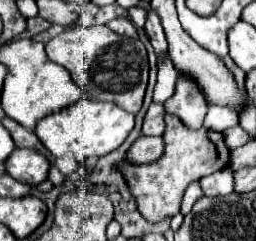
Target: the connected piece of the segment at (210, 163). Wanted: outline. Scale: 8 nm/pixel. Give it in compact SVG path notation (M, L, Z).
M165 115L167 129L163 133L165 139L165 153L159 161L145 163L145 165L123 165L125 179L131 187L133 197L137 199L139 213L149 223L159 223L165 217L173 217L181 211L181 199L187 189L187 185L195 179L201 179L205 175L211 175L219 169L223 169L229 163L229 149L223 143L223 135L217 131L209 131L201 127L199 131L187 129L177 117Z

